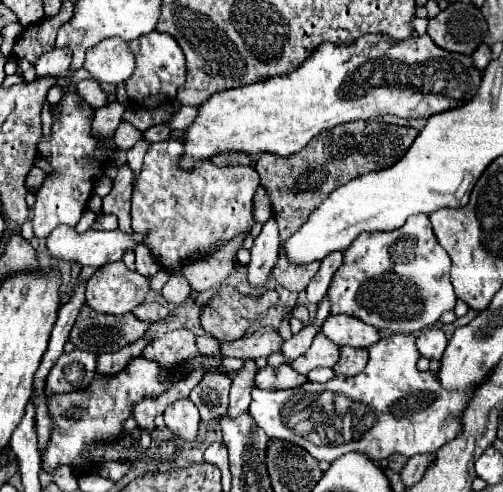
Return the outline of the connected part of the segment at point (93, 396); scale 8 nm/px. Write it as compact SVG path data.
M142 357L130 359L124 371L116 377L96 375L88 389L72 391L66 395L48 397L48 409L54 421L54 431L50 445L44 453L44 469L52 471L58 465L70 465L78 475L86 475L92 463L82 455L84 447L94 441L112 441L122 435L126 417L132 415L132 405L148 395L160 395L168 387L168 379L160 375L160 367L154 361L144 361Z

